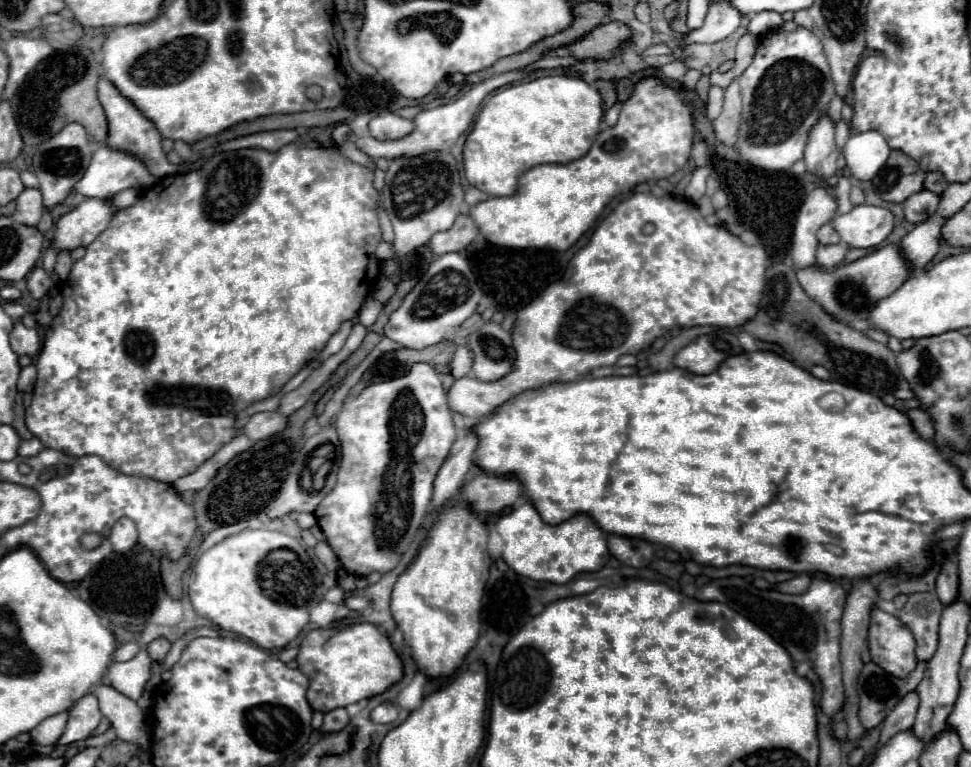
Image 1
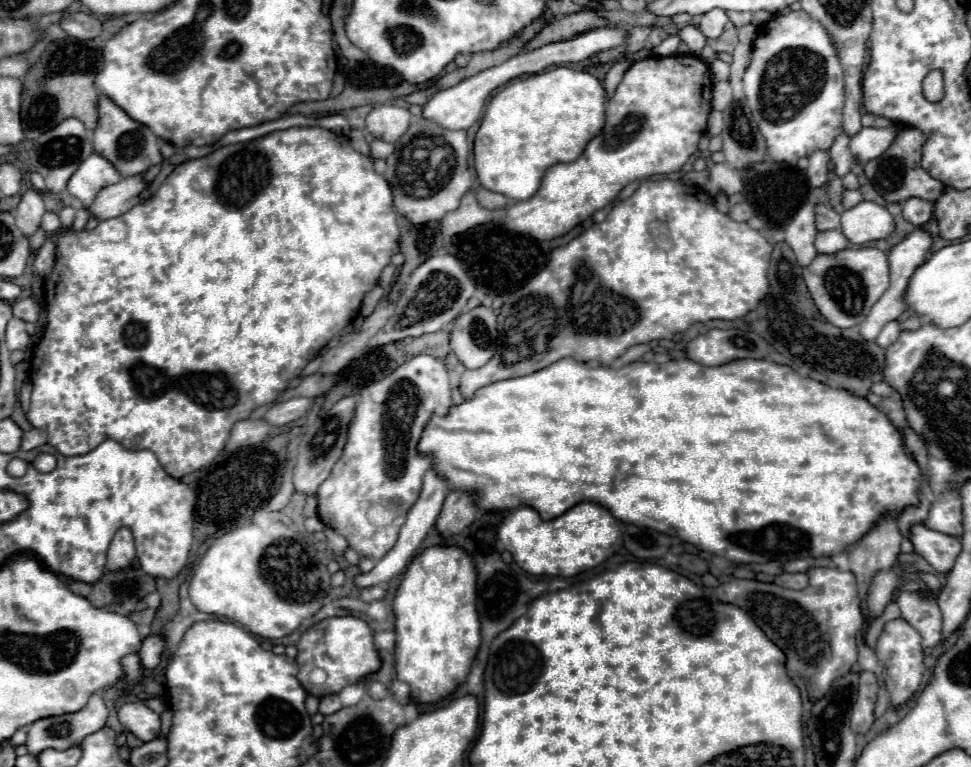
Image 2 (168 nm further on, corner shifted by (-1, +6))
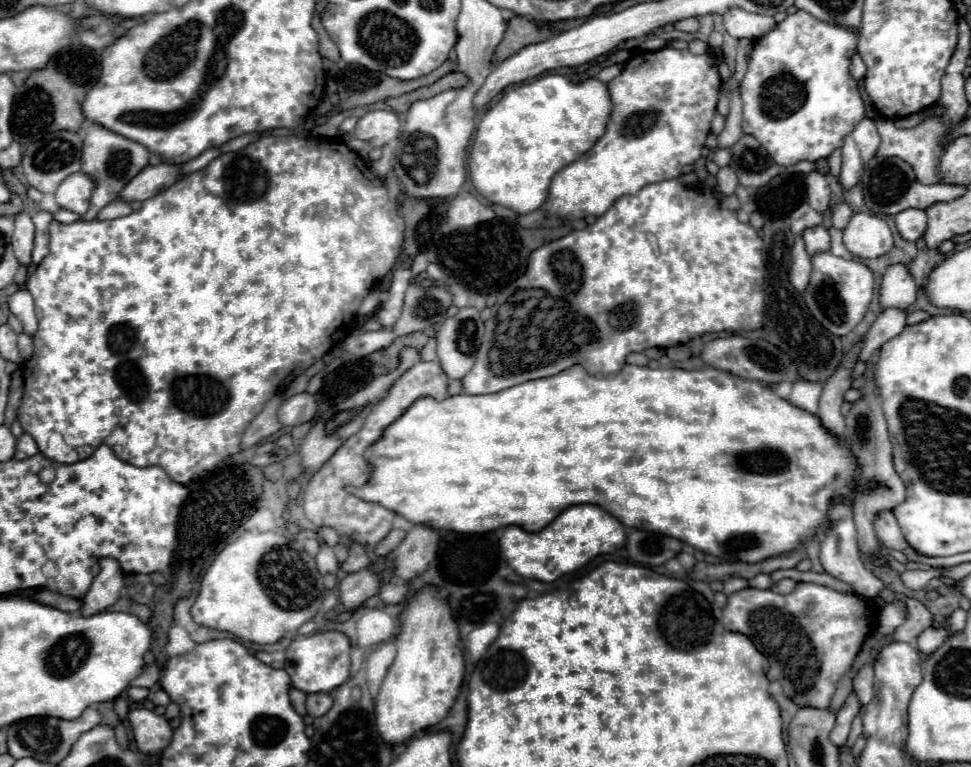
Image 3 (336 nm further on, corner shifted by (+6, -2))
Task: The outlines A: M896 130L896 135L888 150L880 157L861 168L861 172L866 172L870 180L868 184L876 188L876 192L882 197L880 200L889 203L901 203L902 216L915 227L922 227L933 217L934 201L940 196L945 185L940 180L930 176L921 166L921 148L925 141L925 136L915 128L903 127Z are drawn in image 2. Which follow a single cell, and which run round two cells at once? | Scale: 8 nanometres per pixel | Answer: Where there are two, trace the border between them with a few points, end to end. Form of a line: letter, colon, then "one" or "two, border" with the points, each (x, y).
A: two, border (933, 201), (912, 196), (901, 203)

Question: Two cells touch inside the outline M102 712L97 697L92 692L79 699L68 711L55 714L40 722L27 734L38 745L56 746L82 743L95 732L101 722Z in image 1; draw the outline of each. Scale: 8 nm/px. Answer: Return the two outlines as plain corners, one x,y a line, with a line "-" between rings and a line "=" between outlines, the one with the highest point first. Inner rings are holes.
90,692
68,710
68,720
58,744
71,745
71,743
82,743
87,740
94,734
101,718
102,712
97,697
=
68,711
55,714
40,722
27,734
29,740
33,740
38,745
56,746
59,737
63,734
66,722
68,720

